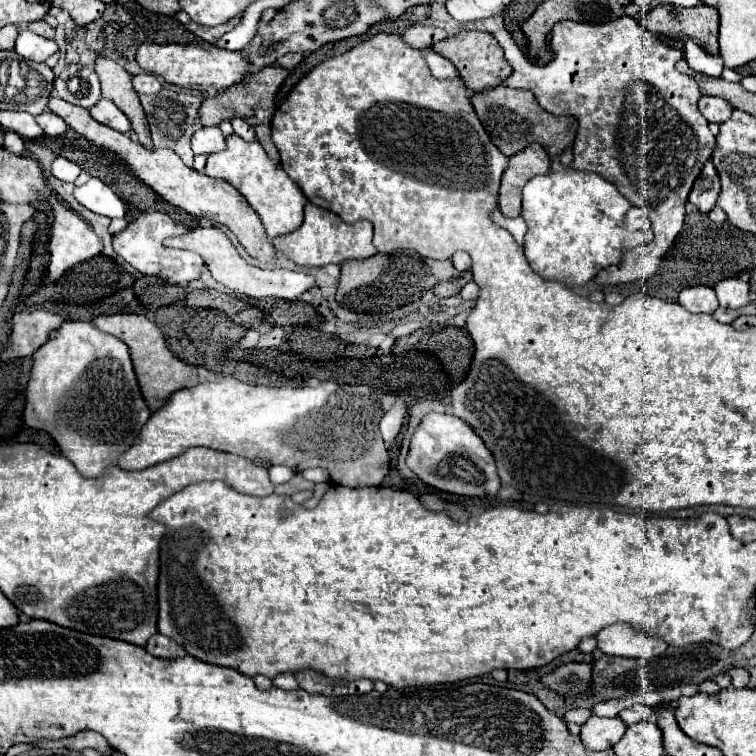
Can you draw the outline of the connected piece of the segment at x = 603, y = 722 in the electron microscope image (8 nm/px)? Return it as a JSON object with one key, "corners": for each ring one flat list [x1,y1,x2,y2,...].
{"corners":[[592,716,580,732,584,746,590,750,608,750,612,748,626,732,626,724,620,718,600,718]]}

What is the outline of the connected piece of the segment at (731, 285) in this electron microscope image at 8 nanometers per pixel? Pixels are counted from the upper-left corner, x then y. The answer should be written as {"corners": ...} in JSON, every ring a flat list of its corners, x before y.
{"corners":[[726,278,724,282,718,282,716,284,716,296,718,296,720,306,732,308,732,310,740,310,740,308,750,304,748,284,738,280,738,278]]}

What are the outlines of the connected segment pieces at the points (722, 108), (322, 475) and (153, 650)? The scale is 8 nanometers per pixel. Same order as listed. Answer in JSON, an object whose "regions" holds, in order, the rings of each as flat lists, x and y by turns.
{"regions":[[[702,96,698,102,698,108,708,122,718,122,718,124,726,122,734,110,724,98,718,98,718,96]],[[310,468,310,470,304,470,302,472,302,476,306,478,306,480,310,480,310,482,330,482,330,474,328,474,328,470,324,470,324,468]],[[160,632,154,634,148,644,146,644,146,650,158,658,180,658,180,656,186,656,186,650,182,646,178,646,172,638,166,638,162,636]]]}

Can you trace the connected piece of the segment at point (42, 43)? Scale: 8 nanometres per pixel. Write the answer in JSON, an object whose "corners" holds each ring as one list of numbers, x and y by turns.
{"corners":[[26,28,20,30,20,36,16,40,16,54,20,54,20,58,32,62,46,62,56,52,58,52,58,44,54,40,42,38]]}

